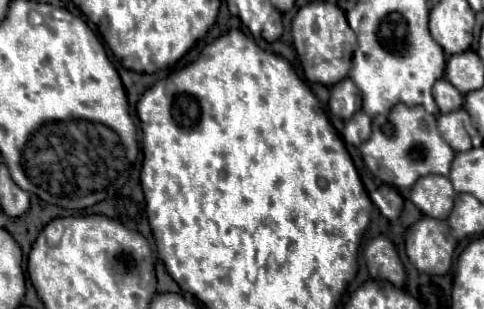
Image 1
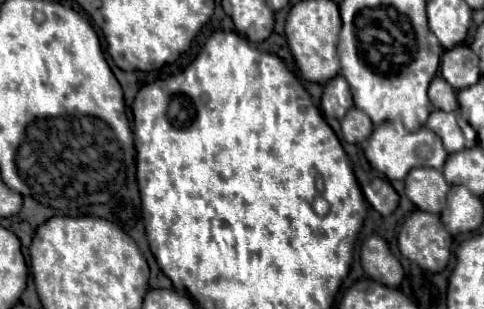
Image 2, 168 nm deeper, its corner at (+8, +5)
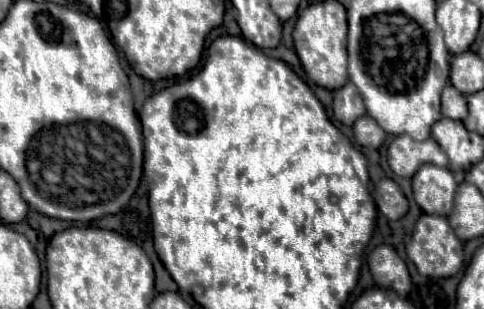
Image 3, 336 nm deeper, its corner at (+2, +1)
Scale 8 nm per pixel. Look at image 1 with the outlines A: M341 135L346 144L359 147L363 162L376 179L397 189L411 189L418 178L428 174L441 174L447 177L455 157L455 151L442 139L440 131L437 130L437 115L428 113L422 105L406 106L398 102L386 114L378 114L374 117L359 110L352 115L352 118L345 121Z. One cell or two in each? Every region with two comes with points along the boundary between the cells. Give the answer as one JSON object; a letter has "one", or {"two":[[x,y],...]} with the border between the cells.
{"A":{"two":[[372,117],[370,133],[358,146]]}}

